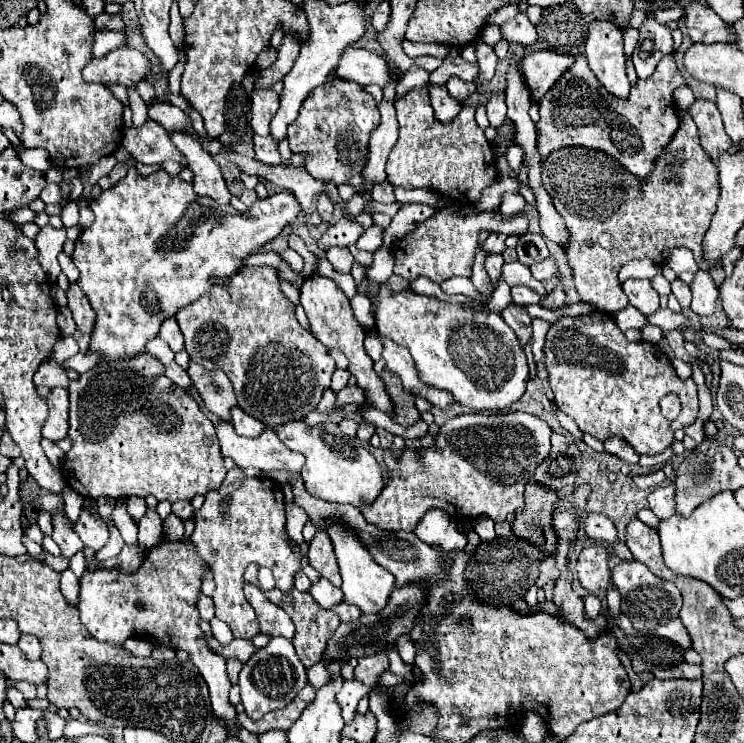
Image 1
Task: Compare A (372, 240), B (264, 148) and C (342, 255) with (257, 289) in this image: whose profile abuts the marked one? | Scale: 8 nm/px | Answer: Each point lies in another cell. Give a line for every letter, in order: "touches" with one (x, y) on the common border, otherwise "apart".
A: apart
B: apart
C: apart

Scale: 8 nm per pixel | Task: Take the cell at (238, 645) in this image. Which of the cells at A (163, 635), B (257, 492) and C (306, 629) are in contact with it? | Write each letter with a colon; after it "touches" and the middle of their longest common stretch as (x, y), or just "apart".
A: touches (212, 650)
B: touches (242, 638)
C: apart

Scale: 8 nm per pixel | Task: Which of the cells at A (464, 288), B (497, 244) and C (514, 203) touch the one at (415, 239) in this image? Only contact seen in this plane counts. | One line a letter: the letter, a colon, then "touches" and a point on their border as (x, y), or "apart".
A: touches (454, 276)
B: touches (499, 231)
C: touches (508, 216)

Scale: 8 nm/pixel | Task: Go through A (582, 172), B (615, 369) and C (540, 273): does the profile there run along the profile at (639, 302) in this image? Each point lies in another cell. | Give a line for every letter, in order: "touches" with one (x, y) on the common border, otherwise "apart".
A: touches (624, 293)
B: apart
C: apart

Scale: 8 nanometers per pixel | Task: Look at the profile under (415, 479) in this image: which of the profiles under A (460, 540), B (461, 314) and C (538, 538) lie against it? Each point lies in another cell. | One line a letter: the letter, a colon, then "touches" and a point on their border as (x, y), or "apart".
A: touches (435, 508)
B: touches (493, 410)
C: touches (524, 501)

